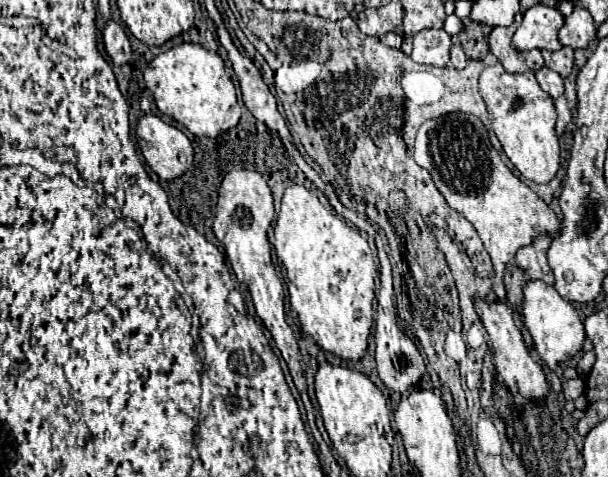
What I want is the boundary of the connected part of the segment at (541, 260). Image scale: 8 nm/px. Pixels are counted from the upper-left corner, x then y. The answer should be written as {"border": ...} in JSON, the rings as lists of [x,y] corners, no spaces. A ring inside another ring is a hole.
{"border":[[[547,235],[537,237],[529,247],[523,247],[515,255],[515,265],[527,273],[529,279],[541,279],[547,285],[553,283],[553,271],[547,263],[547,249],[551,239]]]}

